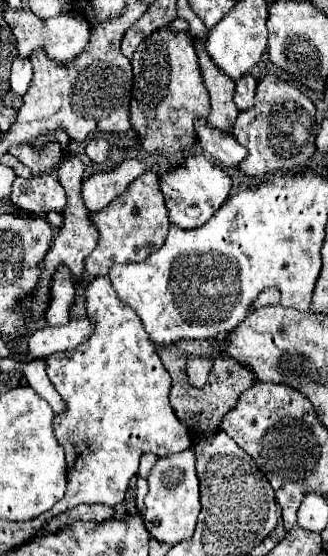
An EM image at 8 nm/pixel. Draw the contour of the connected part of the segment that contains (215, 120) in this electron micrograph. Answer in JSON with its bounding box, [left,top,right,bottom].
[195,41,239,133]

